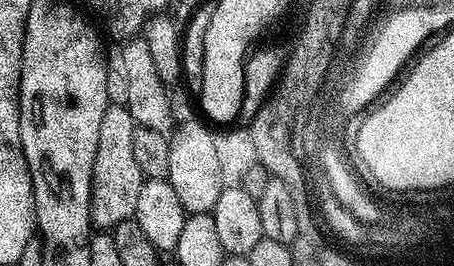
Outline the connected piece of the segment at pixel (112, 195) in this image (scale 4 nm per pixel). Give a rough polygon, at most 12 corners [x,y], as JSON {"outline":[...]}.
{"outline":[[107,105],[92,167],[90,219],[131,220],[144,178],[125,105]]}

